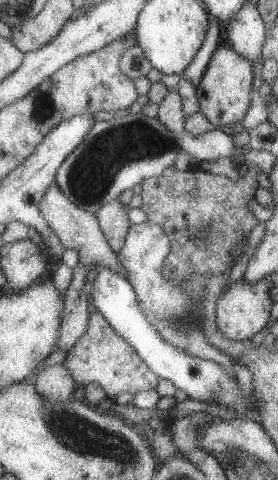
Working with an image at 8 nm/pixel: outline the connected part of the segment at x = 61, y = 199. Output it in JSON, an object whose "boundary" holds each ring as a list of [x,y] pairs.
{"boundary":[[[57,182],[48,185],[48,191],[40,203],[40,213],[48,221],[49,227],[56,233],[59,241],[66,249],[72,249],[80,255],[81,266],[91,269],[98,265],[110,267],[114,273],[122,273],[124,278],[128,278],[128,271],[122,267],[118,254],[112,250],[108,243],[97,215],[93,215],[83,208],[74,204],[60,188]]]}

